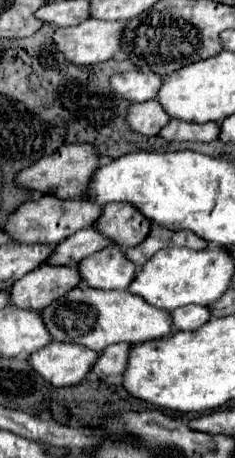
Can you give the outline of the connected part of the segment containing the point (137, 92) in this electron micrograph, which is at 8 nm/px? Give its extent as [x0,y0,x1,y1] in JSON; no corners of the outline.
[112,71,162,103]

